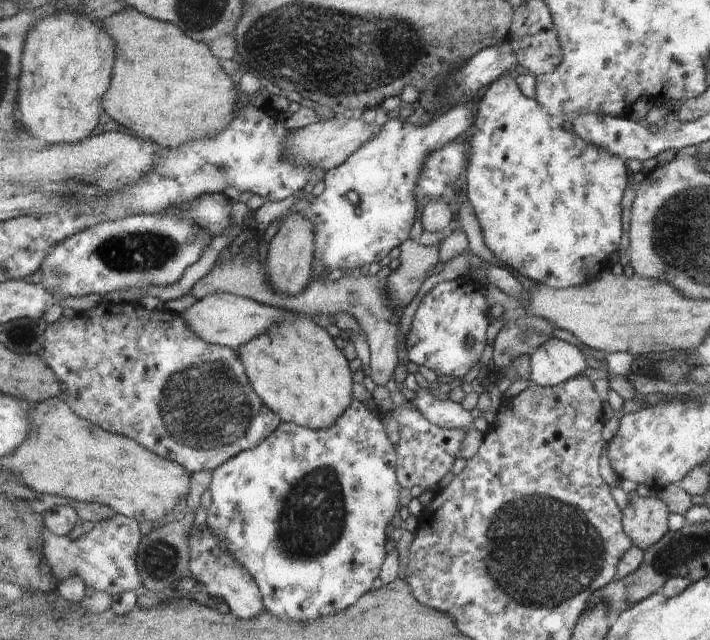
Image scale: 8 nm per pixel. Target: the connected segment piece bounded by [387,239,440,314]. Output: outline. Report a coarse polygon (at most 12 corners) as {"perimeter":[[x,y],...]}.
{"perimeter":[[408,239],[387,277],[399,314],[440,262],[439,245]]}

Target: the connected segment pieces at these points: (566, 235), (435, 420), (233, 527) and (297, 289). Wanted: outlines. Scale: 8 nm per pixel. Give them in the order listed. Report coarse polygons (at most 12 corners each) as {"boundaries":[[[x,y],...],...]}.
{"boundaries":[[[479,96],[467,200],[500,264],[562,289],[622,242],[626,164]],[[419,387],[410,404],[428,422],[463,429],[473,422],[460,403],[436,399]],[[362,401],[212,471],[206,524],[268,612],[366,594],[400,506]],[[281,222],[264,260],[269,283],[293,297],[312,279],[315,224]]]}

